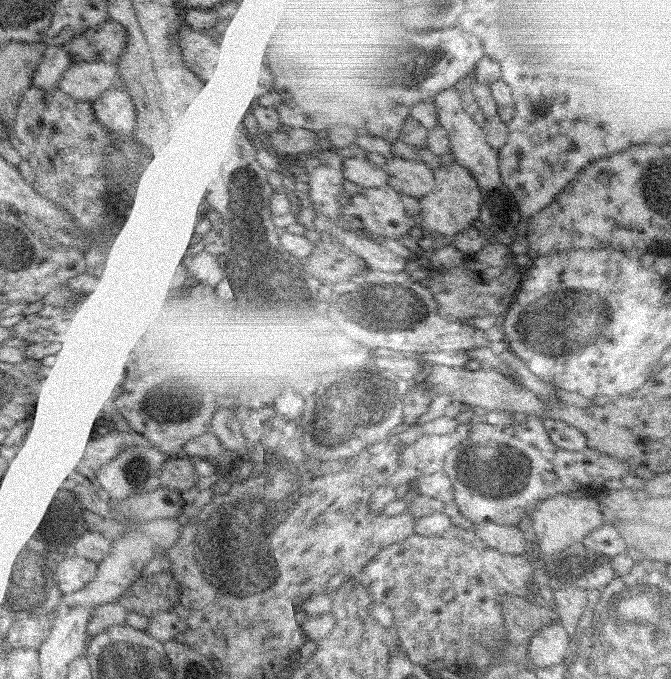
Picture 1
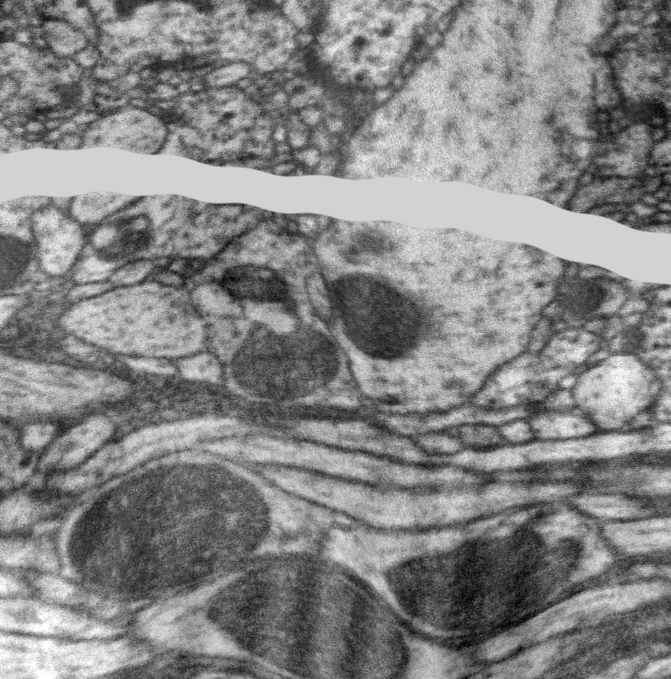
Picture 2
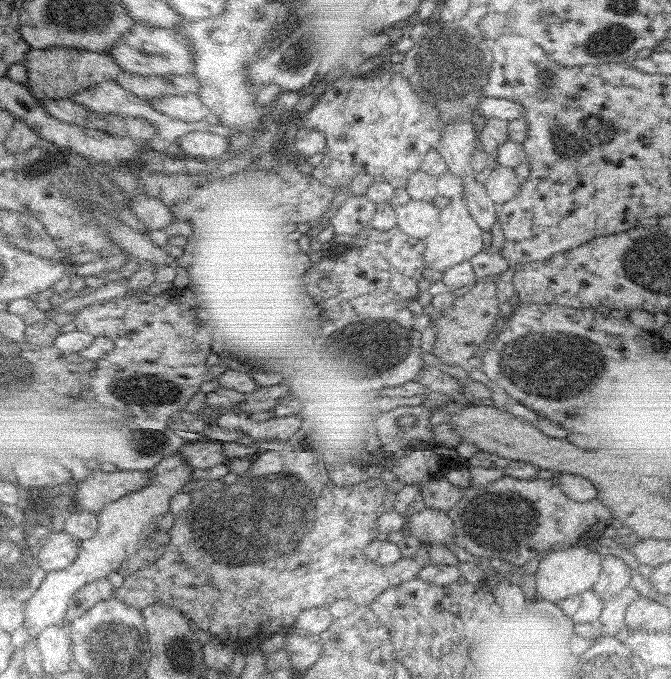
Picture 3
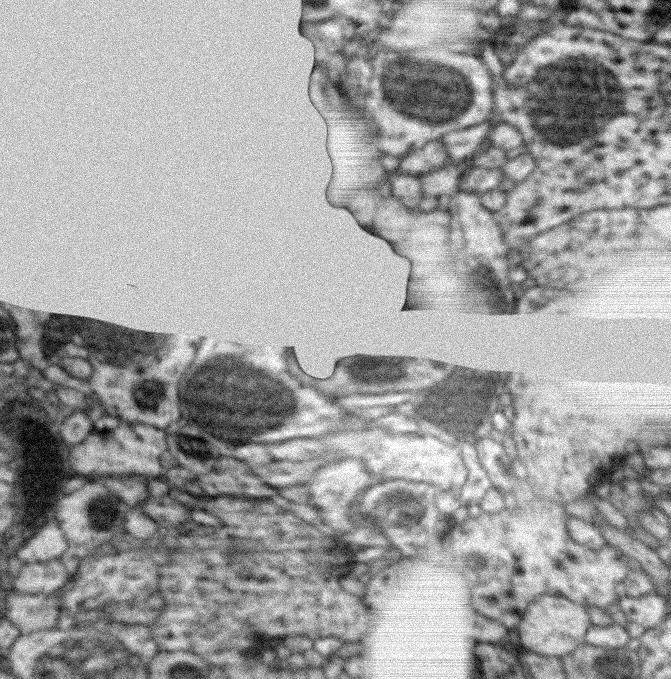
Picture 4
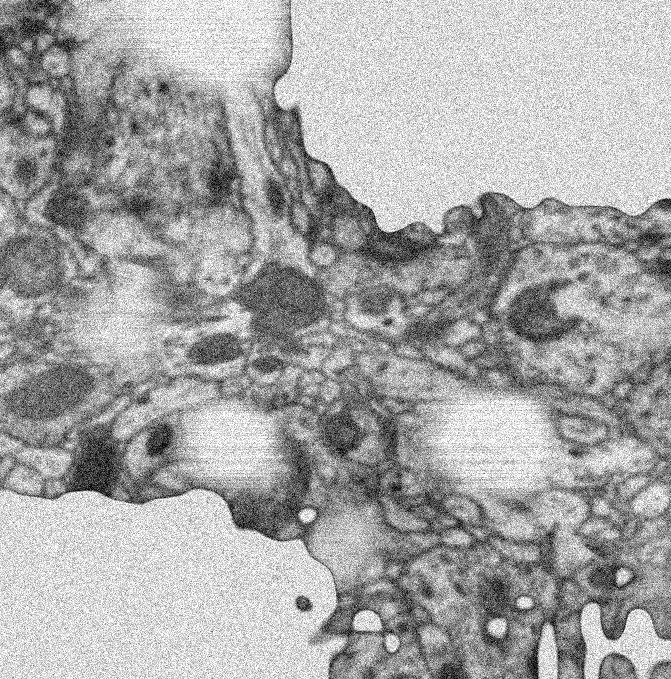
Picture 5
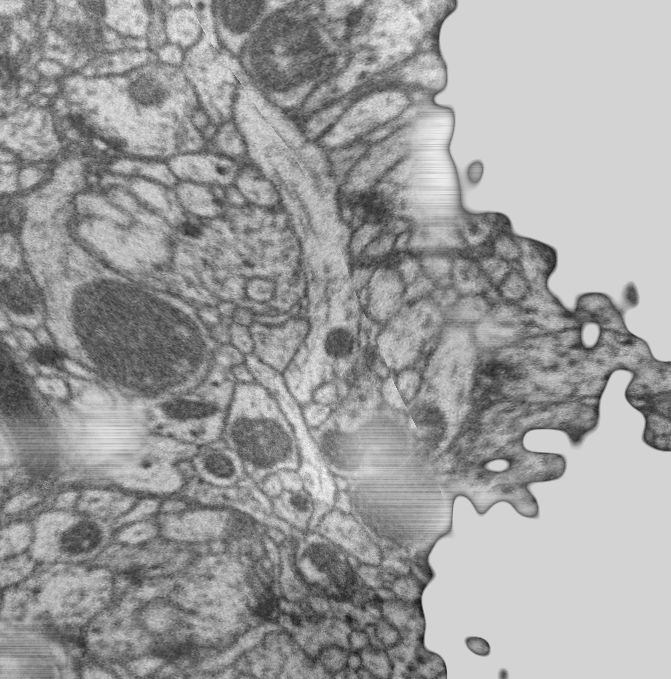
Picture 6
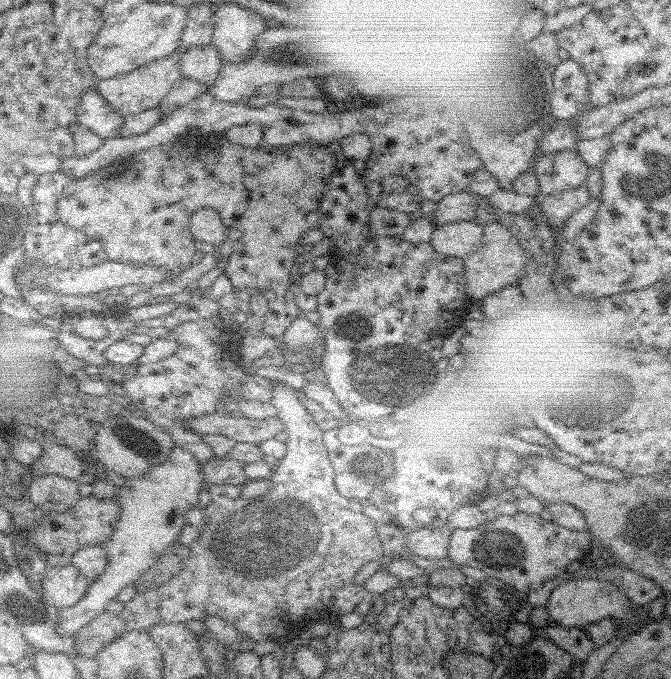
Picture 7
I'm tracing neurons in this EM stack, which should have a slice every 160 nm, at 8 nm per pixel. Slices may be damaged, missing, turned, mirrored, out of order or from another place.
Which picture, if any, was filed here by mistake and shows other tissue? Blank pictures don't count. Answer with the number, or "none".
2

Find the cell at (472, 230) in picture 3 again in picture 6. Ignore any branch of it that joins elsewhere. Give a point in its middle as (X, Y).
(402, 341)

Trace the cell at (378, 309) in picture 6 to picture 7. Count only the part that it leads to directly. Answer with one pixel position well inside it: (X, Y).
(457, 240)

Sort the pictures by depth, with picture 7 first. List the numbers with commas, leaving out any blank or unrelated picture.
7, 3, 1, 5, 4, 6

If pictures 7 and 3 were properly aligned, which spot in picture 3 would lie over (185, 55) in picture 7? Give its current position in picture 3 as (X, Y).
(122, 46)

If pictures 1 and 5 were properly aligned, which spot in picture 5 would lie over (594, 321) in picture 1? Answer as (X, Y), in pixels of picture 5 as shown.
(577, 300)

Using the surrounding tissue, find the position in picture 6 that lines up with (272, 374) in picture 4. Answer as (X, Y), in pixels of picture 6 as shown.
(286, 416)

